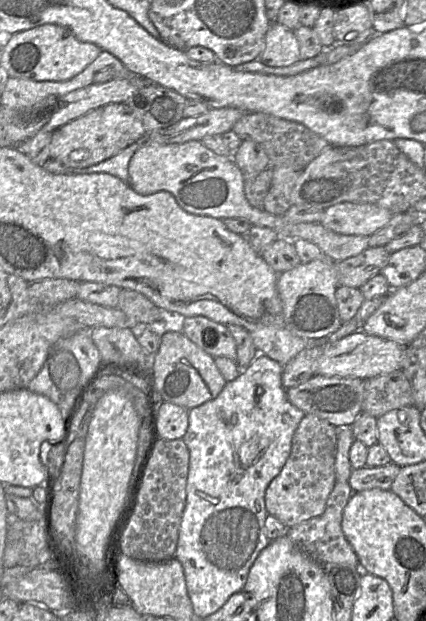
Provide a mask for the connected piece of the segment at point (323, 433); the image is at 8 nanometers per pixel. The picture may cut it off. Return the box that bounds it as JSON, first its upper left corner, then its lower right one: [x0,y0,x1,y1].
[266,414,336,528]

